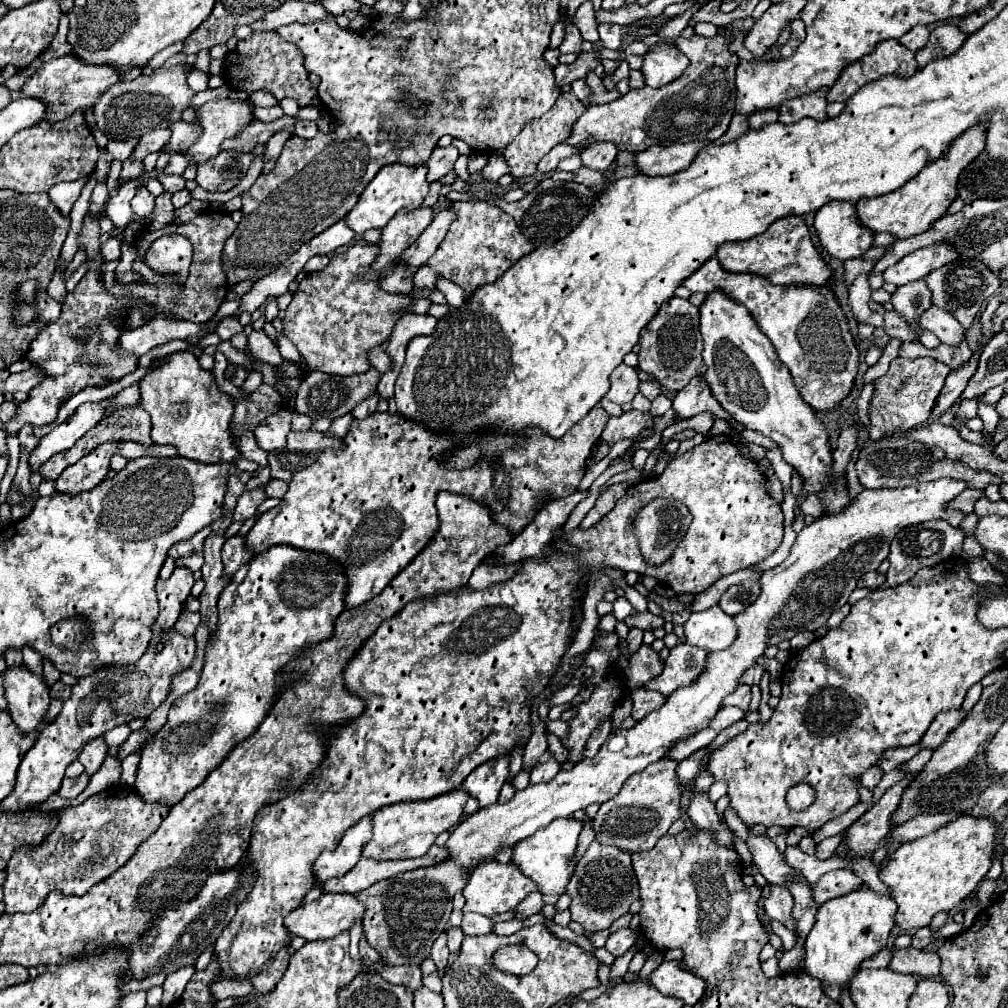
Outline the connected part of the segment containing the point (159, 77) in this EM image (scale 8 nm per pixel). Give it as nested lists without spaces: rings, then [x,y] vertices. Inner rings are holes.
[[[178,52],[176,56],[168,58],[162,68],[154,70],[150,76],[138,76],[132,82],[120,80],[94,104],[96,112],[96,128],[104,132],[110,140],[126,140],[126,138],[140,138],[156,126],[168,128],[174,122],[182,120],[182,112],[190,106],[194,98],[194,90],[188,86],[188,74],[192,68],[186,68],[186,54]]]

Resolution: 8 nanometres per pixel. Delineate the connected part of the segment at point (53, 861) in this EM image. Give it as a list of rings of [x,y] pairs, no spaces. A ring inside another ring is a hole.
[[[120,784],[90,796],[80,806],[56,810],[58,824],[44,842],[14,850],[6,864],[6,882],[2,886],[6,912],[32,912],[42,906],[52,890],[64,890],[64,894],[76,896],[86,894],[96,882],[122,868],[136,854],[138,846],[158,830],[166,814],[168,808],[146,804],[134,788]],[[48,846],[56,846],[50,856]]]

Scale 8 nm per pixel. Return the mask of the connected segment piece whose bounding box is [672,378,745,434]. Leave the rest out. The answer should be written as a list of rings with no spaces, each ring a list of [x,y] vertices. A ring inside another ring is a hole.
[[[692,378],[692,382],[680,390],[676,396],[674,396],[674,412],[676,412],[676,420],[682,420],[682,418],[690,418],[694,414],[700,414],[700,412],[712,412],[716,414],[718,418],[726,419],[733,425],[735,431],[739,434],[743,433],[745,427],[734,420],[729,414],[726,414],[722,410],[722,406],[714,400],[710,388],[706,382],[702,382],[700,378]]]

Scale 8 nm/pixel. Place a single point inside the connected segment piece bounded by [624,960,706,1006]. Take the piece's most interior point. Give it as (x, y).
(669, 978)

